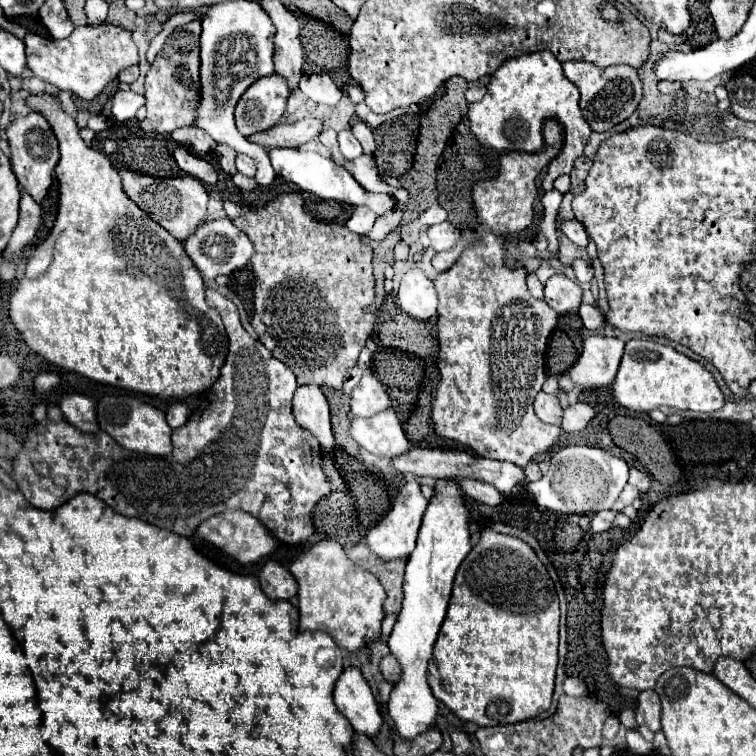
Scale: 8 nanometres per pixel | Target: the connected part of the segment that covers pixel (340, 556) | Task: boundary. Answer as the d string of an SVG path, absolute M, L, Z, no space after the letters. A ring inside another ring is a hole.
M334 540L316 542L310 550L298 554L290 566L290 574L298 582L298 612L300 632L322 630L328 632L338 646L350 652L364 648L368 642L378 640L380 624L384 620L384 588L368 570L354 564L344 548Z

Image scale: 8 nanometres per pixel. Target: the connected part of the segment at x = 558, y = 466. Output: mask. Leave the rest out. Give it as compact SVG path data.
M568 446L556 452L550 460L550 470L538 482L528 484L534 500L560 514L584 514L592 516L600 510L612 508L622 488L628 482L628 464L622 458L612 456L608 450L590 446Z

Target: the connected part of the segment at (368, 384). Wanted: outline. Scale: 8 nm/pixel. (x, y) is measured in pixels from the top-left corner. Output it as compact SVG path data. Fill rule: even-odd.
M364 374L358 386L350 394L350 406L354 416L374 416L376 412L382 412L384 408L390 408L390 398L386 394L386 388L374 374Z

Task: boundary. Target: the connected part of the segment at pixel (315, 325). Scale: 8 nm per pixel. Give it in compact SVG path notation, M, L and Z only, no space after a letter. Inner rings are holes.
M298 192L282 194L266 206L256 208L250 214L242 214L232 222L252 240L256 250L252 256L252 272L256 276L252 326L260 342L274 358L284 362L296 374L298 384L316 384L340 390L348 368L356 364L360 350L375 327L375 315L366 308L374 304L372 246L364 244L360 236L350 232L344 224L326 224L312 218L304 210L304 198ZM322 314L326 314L326 320L320 320Z

